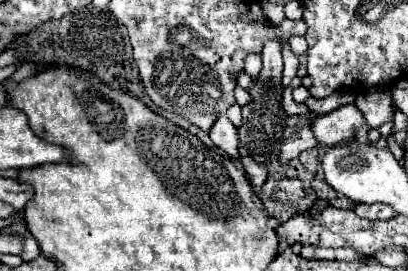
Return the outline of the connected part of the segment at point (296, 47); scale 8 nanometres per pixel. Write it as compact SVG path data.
M292 36L289 39L291 51L300 59L297 76L303 78L307 74L308 44L305 37Z

